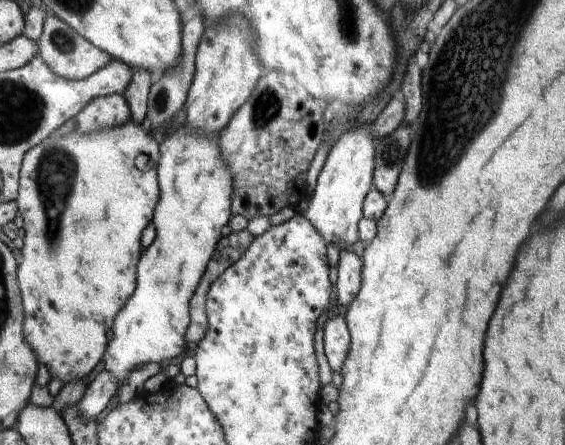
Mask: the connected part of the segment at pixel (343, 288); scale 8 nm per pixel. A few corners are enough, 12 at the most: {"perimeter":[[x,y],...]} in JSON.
{"perimeter":[[350,249],[337,264],[337,304],[345,309],[362,281],[363,262]]}

